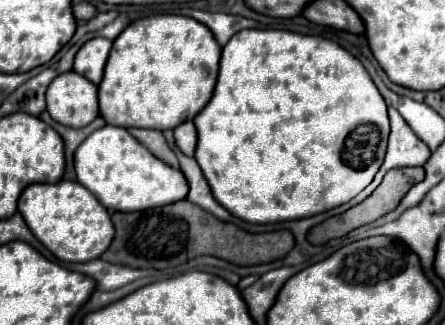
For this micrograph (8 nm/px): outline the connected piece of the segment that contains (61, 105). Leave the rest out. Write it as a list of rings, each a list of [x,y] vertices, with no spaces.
[[[74,71],[62,73],[50,83],[48,93],[46,93],[46,101],[48,101],[50,117],[56,123],[66,125],[66,127],[74,127],[74,129],[86,127],[98,117],[98,89],[96,89],[96,85]]]

